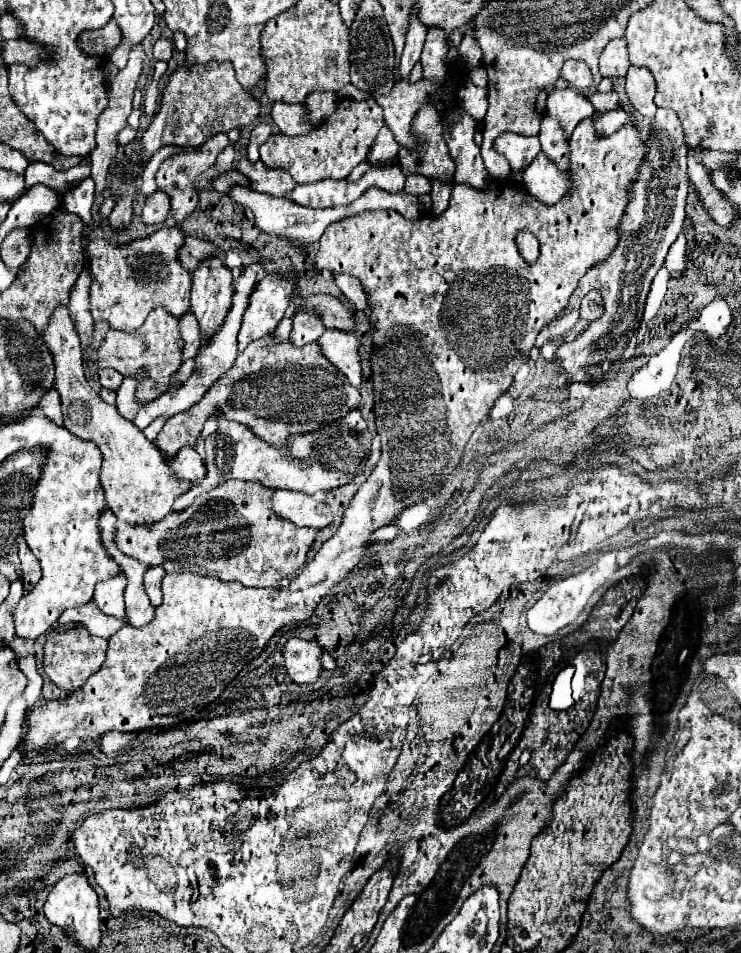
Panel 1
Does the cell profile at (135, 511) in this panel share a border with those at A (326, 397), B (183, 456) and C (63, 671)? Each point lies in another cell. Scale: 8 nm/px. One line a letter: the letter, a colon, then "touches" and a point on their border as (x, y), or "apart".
A: touches (158, 449)
B: touches (174, 474)
C: apart

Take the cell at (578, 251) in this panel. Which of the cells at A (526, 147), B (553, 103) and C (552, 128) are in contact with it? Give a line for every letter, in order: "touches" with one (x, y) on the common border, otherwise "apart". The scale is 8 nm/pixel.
A: touches (515, 181)
B: touches (578, 123)
C: touches (567, 156)

